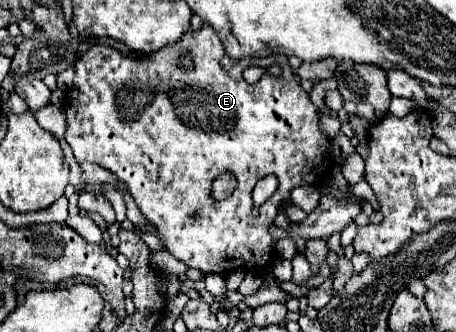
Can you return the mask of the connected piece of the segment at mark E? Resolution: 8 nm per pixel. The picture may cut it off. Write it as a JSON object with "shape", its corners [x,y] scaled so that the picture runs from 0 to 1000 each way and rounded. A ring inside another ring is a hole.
{"shape":[[[445,72],[432,96],[414,90],[384,139],[366,139],[331,163],[327,187],[305,187],[270,169],[252,145],[204,133],[164,187],[160,259],[151,265],[138,319],[147,349],[143,416],[169,494],[217,494],[274,548],[318,669],[344,687],[366,759],[375,759],[388,783],[414,807],[441,813],[445,825],[498,825],[533,801],[546,819],[568,819],[568,807],[590,807],[603,771],[599,741],[607,723],[590,705],[590,681],[607,657],[612,633],[638,608],[634,578],[643,566],[691,554],[708,494],[713,506],[730,494],[726,434],[700,392],[695,325],[647,241],[629,169],[599,163],[586,175],[511,181],[493,163],[480,108],[458,84],[463,78]],[[401,151],[414,151],[423,175],[423,211],[393,211],[393,199],[384,199],[384,175],[393,175]],[[603,187],[621,205],[616,229],[581,217],[564,253],[537,247],[533,211],[542,199],[572,199],[586,211]],[[489,518],[507,518],[520,536],[520,566],[507,596],[480,608],[463,590],[463,548]],[[590,524],[607,530],[612,560],[555,651],[555,560]]]}

